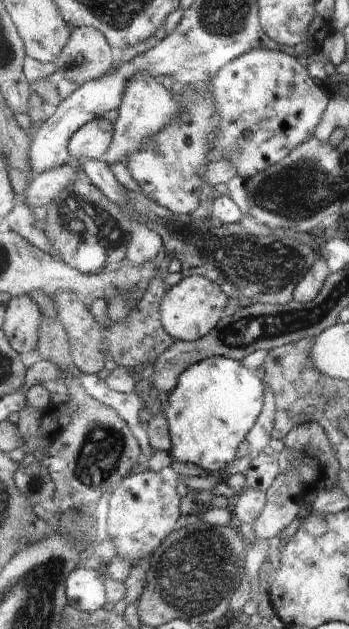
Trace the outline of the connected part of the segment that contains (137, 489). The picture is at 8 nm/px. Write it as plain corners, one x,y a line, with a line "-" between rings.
144,470
126,479
110,495
108,532
114,538
118,553
136,563
143,561
171,537
182,517
182,499
178,487
168,483
160,472

